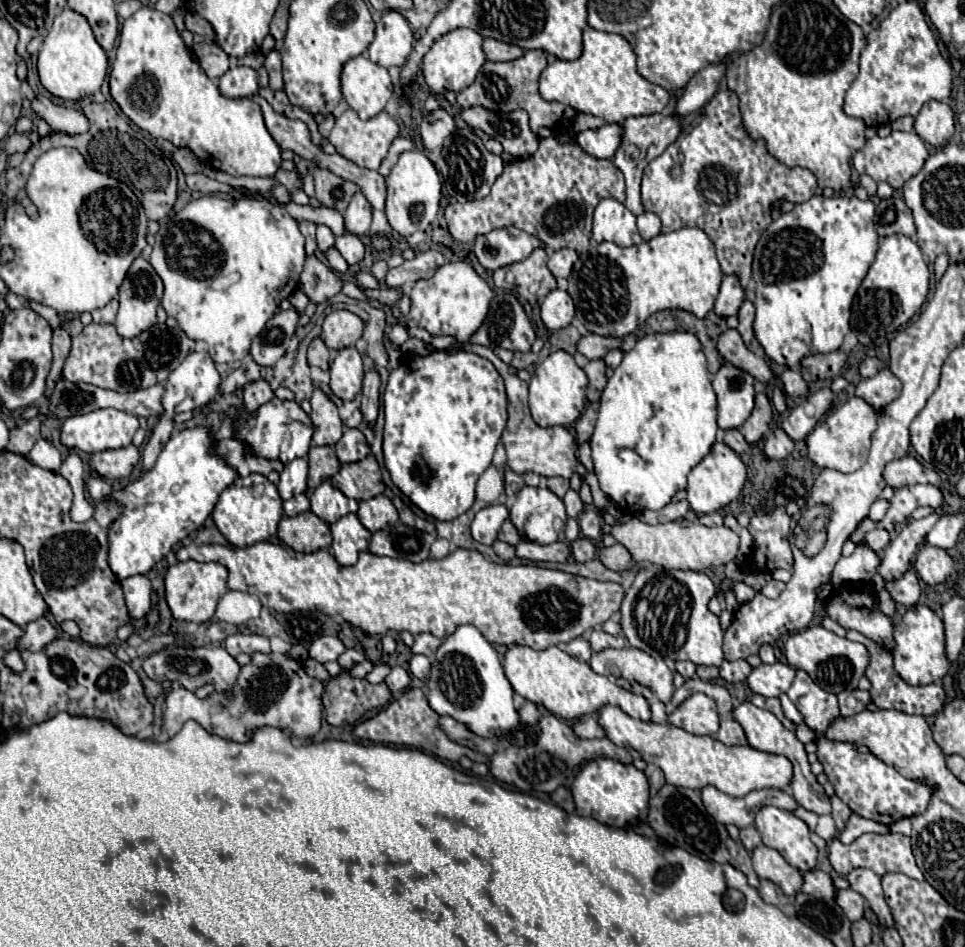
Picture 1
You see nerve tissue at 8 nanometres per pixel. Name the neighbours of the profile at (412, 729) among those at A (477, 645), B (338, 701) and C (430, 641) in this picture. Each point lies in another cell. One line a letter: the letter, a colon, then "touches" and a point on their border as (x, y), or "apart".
A: touches (430, 705)
B: touches (387, 704)
C: apart

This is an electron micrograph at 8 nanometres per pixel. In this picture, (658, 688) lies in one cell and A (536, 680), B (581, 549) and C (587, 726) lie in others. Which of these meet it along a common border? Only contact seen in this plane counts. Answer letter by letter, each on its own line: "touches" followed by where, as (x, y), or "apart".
A: touches (598, 672)
B: apart
C: apart

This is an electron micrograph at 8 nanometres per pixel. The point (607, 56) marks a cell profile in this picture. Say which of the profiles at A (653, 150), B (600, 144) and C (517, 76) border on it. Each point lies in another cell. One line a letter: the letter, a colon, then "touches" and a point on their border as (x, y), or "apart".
A: touches (643, 114)
B: touches (614, 122)
C: touches (541, 94)

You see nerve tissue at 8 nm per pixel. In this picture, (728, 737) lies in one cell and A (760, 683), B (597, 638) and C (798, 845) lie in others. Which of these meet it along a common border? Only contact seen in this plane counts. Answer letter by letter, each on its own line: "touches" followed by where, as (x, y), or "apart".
A: apart
B: apart
C: apart

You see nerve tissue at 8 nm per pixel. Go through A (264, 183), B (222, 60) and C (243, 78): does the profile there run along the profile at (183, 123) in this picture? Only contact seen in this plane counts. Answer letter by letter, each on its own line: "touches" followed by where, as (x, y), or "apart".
A: touches (245, 175)
B: touches (200, 66)
C: touches (229, 96)

